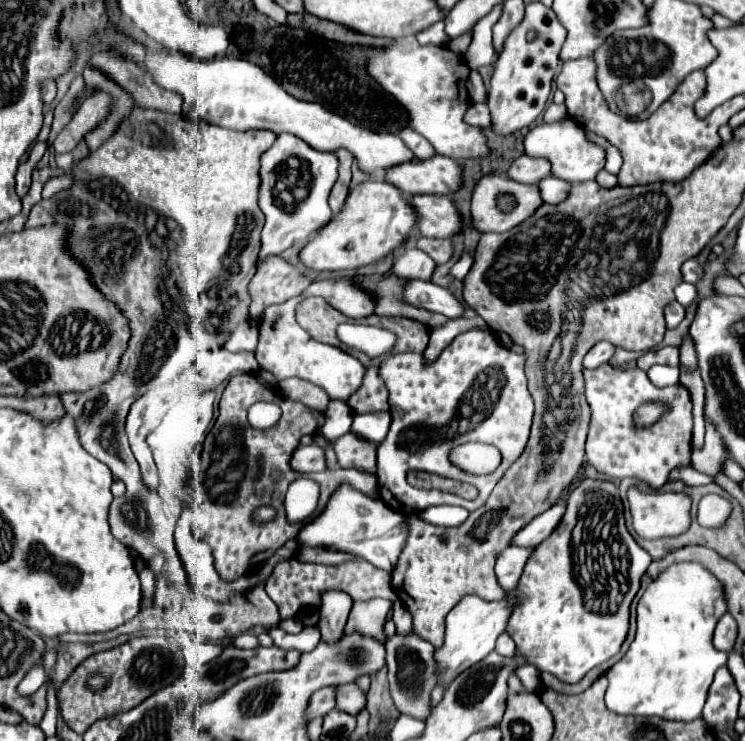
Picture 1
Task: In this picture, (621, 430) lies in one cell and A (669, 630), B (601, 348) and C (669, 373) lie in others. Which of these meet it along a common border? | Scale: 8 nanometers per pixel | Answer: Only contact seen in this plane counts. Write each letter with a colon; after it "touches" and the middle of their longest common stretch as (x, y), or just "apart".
A: apart
B: touches (596, 367)
C: touches (659, 386)

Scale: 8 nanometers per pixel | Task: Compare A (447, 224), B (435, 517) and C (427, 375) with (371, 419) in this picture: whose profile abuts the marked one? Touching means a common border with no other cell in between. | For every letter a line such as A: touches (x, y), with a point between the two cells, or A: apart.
A: apart
B: apart
C: touches (388, 429)

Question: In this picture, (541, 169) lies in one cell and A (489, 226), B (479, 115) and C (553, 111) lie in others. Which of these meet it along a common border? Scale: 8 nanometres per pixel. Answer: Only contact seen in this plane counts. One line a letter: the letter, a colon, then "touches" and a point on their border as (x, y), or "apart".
A: touches (521, 182)
B: apart
C: apart

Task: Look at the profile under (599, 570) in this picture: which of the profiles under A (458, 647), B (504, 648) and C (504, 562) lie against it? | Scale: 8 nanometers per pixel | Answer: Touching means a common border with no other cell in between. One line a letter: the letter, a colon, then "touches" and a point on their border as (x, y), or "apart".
A: touches (511, 610)
B: touches (512, 639)
C: touches (522, 571)

